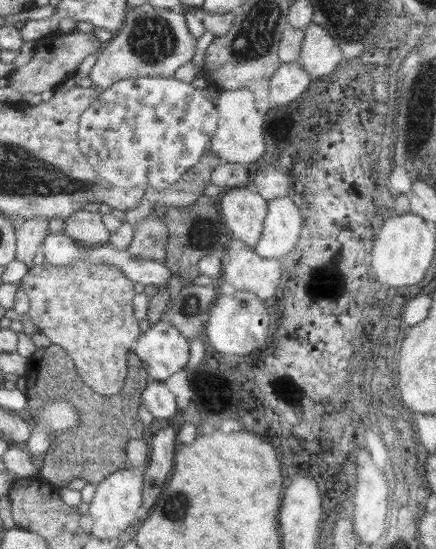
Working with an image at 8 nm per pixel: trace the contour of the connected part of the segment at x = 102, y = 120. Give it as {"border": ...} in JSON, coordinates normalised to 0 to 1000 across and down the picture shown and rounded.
{"border":[[[326,140],[284,144],[257,153],[188,206],[181,233],[181,273],[229,324],[278,341],[353,341],[381,344],[422,326],[433,308],[450,301],[463,279],[479,270],[484,250],[498,237],[500,200],[468,179],[463,164],[401,142]]]}

